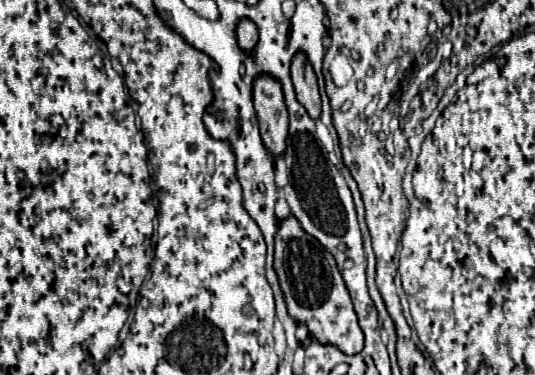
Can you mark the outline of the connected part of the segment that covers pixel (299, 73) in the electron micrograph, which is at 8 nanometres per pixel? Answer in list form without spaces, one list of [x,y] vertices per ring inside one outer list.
[[[303,50],[295,52],[291,60],[291,78],[297,92],[297,100],[305,106],[311,118],[319,118],[321,100],[319,100],[319,90],[317,90],[317,78]]]

